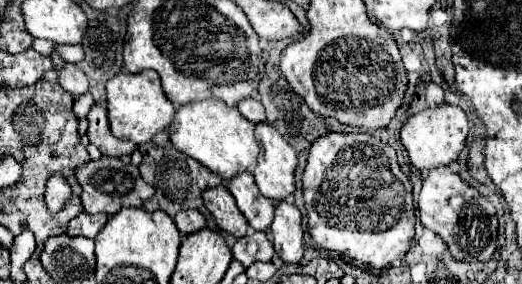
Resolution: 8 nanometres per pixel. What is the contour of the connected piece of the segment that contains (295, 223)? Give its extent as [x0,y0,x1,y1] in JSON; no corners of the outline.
[271,203,303,265]

